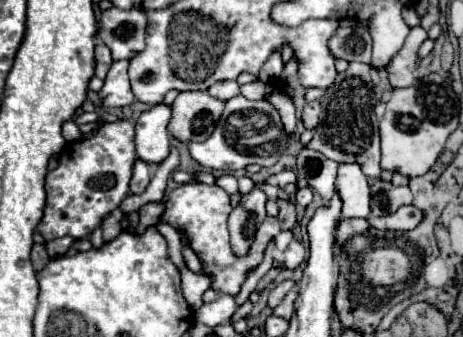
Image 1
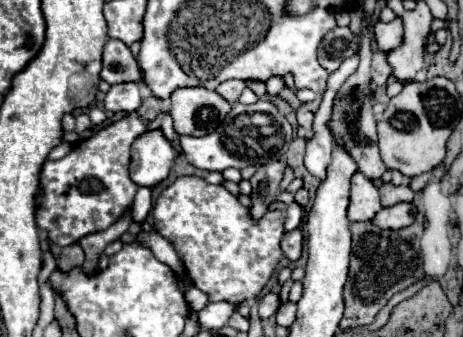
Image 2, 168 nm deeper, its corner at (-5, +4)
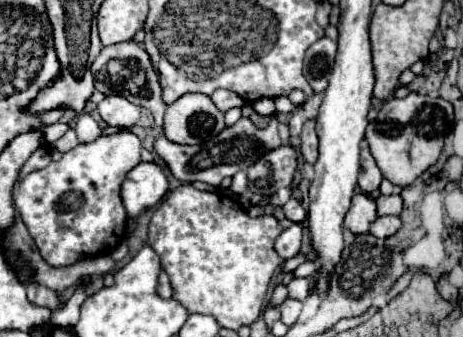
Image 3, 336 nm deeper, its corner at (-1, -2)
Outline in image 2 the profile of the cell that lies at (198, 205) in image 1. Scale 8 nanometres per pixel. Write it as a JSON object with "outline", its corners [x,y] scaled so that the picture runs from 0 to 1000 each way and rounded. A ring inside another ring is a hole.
{"outline":[[[393,522],[359,564],[350,564],[333,617],[333,677],[346,700],[371,718],[376,742],[402,789],[406,819],[415,825],[415,843],[445,866],[454,896],[492,890],[501,902],[514,902],[518,890],[557,878],[609,766],[605,712],[613,700],[613,629],[587,623],[575,629],[566,653],[549,659],[536,635],[536,617],[527,617],[514,588],[497,576],[479,546],[449,546],[423,522]]]}

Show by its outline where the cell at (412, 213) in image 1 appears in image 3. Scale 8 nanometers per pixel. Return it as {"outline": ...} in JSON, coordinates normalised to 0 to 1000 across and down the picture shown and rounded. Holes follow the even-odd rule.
{"outline":[[[821,641],[803,671],[799,671],[799,694],[812,706],[838,706],[847,694],[855,694],[864,682],[868,659],[860,641]]]}

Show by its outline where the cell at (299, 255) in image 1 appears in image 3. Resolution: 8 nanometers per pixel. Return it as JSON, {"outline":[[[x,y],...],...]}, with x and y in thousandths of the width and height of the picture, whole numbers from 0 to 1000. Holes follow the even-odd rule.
{"outline":[[[631,665],[622,682],[613,682],[600,712],[596,712],[596,748],[622,772],[631,760],[639,760],[648,748],[648,724],[652,724],[652,677],[644,665]]]}

